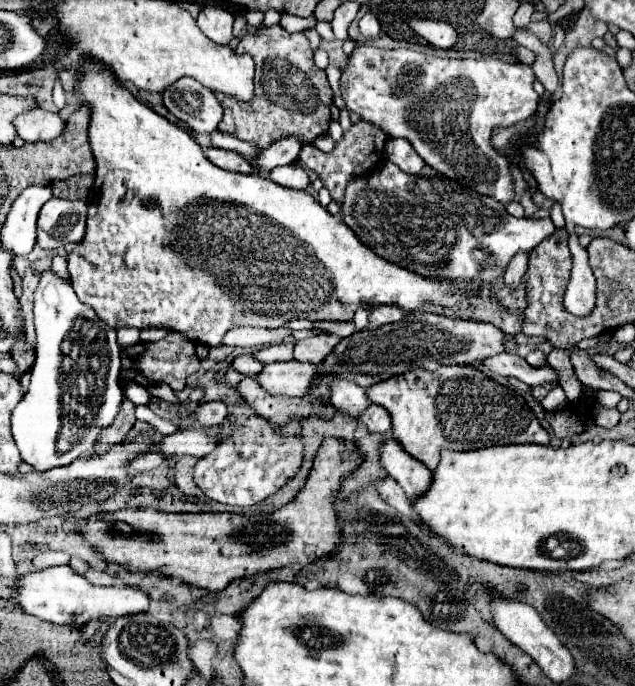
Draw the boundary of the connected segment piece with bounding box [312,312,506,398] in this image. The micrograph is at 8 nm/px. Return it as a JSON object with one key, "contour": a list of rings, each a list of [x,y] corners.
{"contour":[[[412,312],[406,314],[400,322],[380,326],[378,330],[360,330],[348,338],[344,338],[334,354],[330,354],[322,362],[322,376],[316,386],[312,386],[312,394],[330,396],[330,382],[334,378],[352,380],[364,388],[398,376],[404,372],[404,364],[418,366],[430,372],[436,372],[440,366],[450,364],[474,364],[486,360],[494,354],[506,350],[506,336],[500,328],[484,322],[468,322],[460,318],[446,318],[430,312]]]}

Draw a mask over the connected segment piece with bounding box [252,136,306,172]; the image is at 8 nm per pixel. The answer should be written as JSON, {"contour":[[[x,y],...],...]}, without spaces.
{"contour":[[[286,136],[286,138],[280,138],[276,140],[270,148],[266,148],[254,162],[252,166],[264,170],[264,172],[270,172],[272,168],[276,166],[282,166],[282,164],[290,164],[298,158],[298,154],[302,152],[302,146],[306,146],[306,142],[302,142],[300,138],[294,138],[294,136]]]}

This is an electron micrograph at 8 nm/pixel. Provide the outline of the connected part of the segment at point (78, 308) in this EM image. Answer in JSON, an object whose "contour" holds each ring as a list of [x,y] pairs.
{"contour":[[[48,270],[36,292],[34,292],[34,324],[36,324],[36,362],[34,362],[34,368],[32,368],[32,378],[30,378],[30,388],[28,392],[24,394],[22,402],[18,402],[18,406],[12,410],[12,436],[16,440],[16,446],[20,450],[20,456],[26,464],[30,464],[36,472],[46,472],[46,470],[52,470],[52,468],[60,468],[60,466],[68,466],[70,462],[82,458],[82,456],[88,456],[90,450],[94,448],[94,442],[96,438],[100,436],[102,428],[110,426],[110,422],[116,418],[118,410],[120,410],[120,404],[122,404],[122,388],[120,388],[120,348],[116,344],[116,330],[106,326],[90,306],[82,304],[72,288],[72,284],[68,282],[62,282],[58,276],[52,274],[52,270]]]}

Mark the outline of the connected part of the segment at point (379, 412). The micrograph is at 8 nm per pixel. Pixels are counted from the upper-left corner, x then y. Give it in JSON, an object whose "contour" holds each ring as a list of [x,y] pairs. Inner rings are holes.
{"contour":[[[370,404],[360,416],[358,420],[362,424],[368,426],[370,432],[376,432],[376,434],[386,434],[390,432],[392,424],[390,424],[390,414],[382,408],[382,406],[376,406],[376,404]]]}

